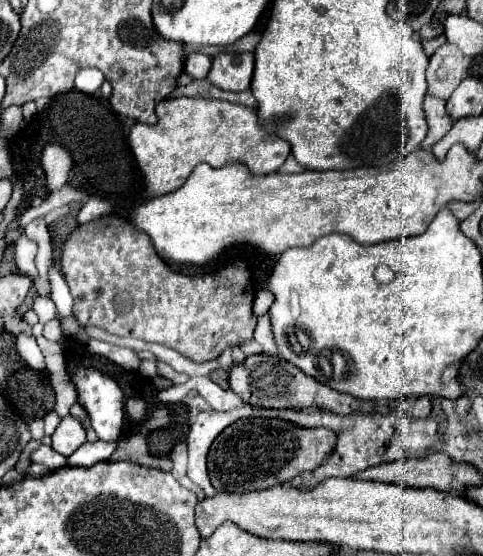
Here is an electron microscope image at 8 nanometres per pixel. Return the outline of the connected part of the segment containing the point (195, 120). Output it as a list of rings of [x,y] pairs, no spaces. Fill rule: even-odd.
[[[167,98],[157,104],[157,118],[159,122],[155,124],[137,122],[129,132],[129,146],[141,172],[143,198],[155,198],[177,190],[185,182],[185,178],[193,172],[193,168],[201,162],[207,162],[213,168],[223,168],[227,164],[241,162],[249,168],[251,174],[263,176],[277,172],[291,152],[291,146],[283,138],[279,138],[273,130],[263,130],[257,124],[257,112],[253,108],[241,104],[231,104],[223,100],[201,100],[201,98]]]

